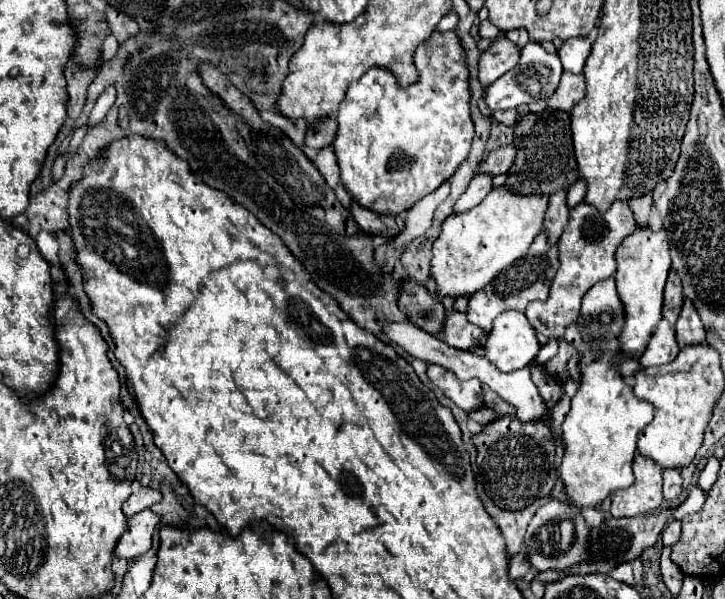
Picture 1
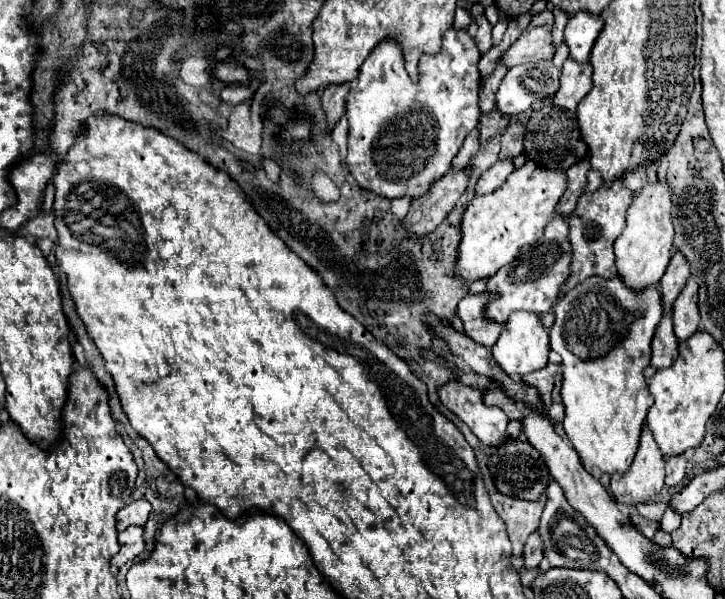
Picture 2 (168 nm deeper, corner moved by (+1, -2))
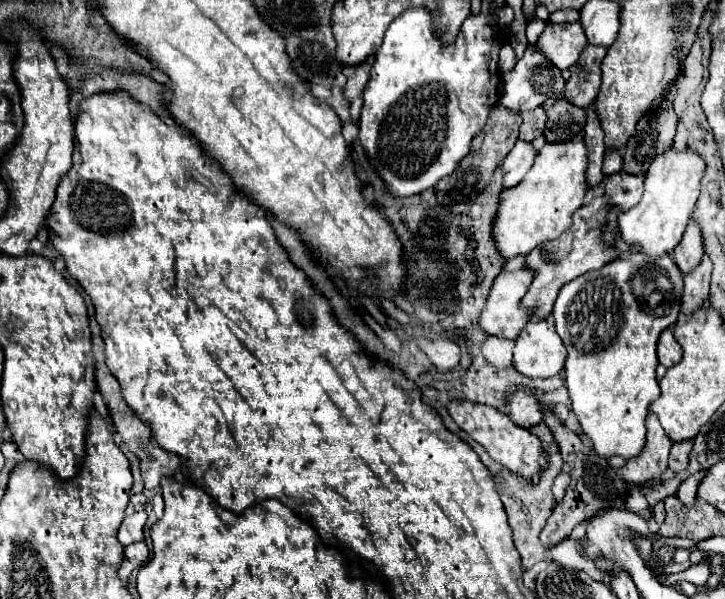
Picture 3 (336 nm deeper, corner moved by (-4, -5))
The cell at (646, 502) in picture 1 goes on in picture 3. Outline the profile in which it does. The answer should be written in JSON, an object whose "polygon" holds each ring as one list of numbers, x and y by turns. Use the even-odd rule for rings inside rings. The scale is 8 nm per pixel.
{"polygon":[[653,413,647,415,647,443,639,457,629,459,619,471,619,479,631,485,647,485,659,481,667,471,671,439,665,435]]}

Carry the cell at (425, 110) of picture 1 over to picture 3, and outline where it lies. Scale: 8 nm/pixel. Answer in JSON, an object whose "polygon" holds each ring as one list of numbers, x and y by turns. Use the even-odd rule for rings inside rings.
{"polygon":[[407,9,389,25,383,45,375,53,369,83,363,91,359,117,359,139,371,167,395,197,419,195,451,175,459,161,471,151,473,137,483,129,489,109,499,101,499,43,501,31,495,15,469,15,453,45,443,47,433,31,425,9]]}

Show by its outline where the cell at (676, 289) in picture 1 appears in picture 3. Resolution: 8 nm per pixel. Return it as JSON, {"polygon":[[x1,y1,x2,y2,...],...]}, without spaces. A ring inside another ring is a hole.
{"polygon":[[689,223,681,243,673,251,673,261,679,267,681,275,687,275,693,271,703,257,703,239,701,239,701,229,697,223]]}

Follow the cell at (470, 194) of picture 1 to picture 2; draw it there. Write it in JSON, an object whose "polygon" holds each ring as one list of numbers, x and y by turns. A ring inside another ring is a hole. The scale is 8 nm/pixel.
{"polygon":[[508,158,508,160,498,160,490,170,486,170,482,174,482,178,478,180,476,184,476,194,482,196,482,194,490,194,494,190,498,190,504,180,508,178,508,174,514,172,514,158]]}

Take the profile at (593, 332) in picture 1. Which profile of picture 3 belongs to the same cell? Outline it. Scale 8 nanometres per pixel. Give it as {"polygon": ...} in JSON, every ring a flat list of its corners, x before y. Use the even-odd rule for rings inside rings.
{"polygon":[[631,251,625,257,629,259,615,259,605,267,567,283,557,295,553,317,557,333,567,349,565,385,585,437,593,443,599,457,621,455,623,459,633,459,645,447,645,417,649,405,661,395,655,379,655,367,659,365,657,339,663,329,677,321,683,277,669,255,653,259,639,251]]}

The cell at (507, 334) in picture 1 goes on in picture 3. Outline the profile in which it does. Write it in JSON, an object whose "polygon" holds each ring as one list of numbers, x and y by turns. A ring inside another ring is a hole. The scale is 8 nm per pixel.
{"polygon":[[529,321,513,349,513,367,531,379,553,377,563,369,567,351,553,321]]}

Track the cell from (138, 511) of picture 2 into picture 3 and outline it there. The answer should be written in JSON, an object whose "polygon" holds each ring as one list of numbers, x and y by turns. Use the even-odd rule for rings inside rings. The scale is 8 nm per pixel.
{"polygon":[[139,511,133,515,127,515,119,527,119,541,121,545,131,545,135,541,143,539,143,527,147,521,147,513]]}

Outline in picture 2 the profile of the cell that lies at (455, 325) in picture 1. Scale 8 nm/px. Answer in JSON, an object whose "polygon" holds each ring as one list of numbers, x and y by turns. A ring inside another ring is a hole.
{"polygon":[[492,292,468,294,458,304,458,316,464,322,466,336,470,336,474,342,478,342,482,346,494,346,504,328,504,324,490,322,484,318,484,310,494,298,496,296]]}

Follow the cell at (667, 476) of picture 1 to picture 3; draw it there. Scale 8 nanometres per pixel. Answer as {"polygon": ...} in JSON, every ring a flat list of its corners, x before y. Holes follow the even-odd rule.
{"polygon":[[683,441,683,443,673,443,671,447,671,455,669,455,669,471,671,473,681,473,687,469,689,465,689,455,691,455,691,441]]}

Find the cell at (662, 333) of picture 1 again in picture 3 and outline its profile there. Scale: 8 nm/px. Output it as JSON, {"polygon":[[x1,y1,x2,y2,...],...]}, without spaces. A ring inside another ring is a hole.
{"polygon":[[665,329,659,337,659,343,657,343,657,357,659,357,659,363,665,365,665,367,673,367,681,361,681,347,673,335,673,329]]}

